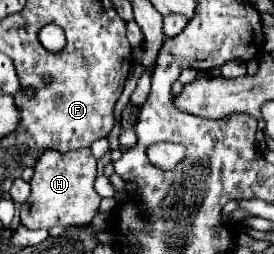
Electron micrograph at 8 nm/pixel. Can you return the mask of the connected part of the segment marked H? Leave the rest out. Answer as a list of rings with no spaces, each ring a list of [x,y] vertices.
[[[78,149],[68,153],[44,151],[34,167],[30,181],[32,193],[20,207],[22,225],[28,229],[52,229],[54,225],[88,225],[98,213],[100,197],[94,191],[96,159],[90,149]]]

